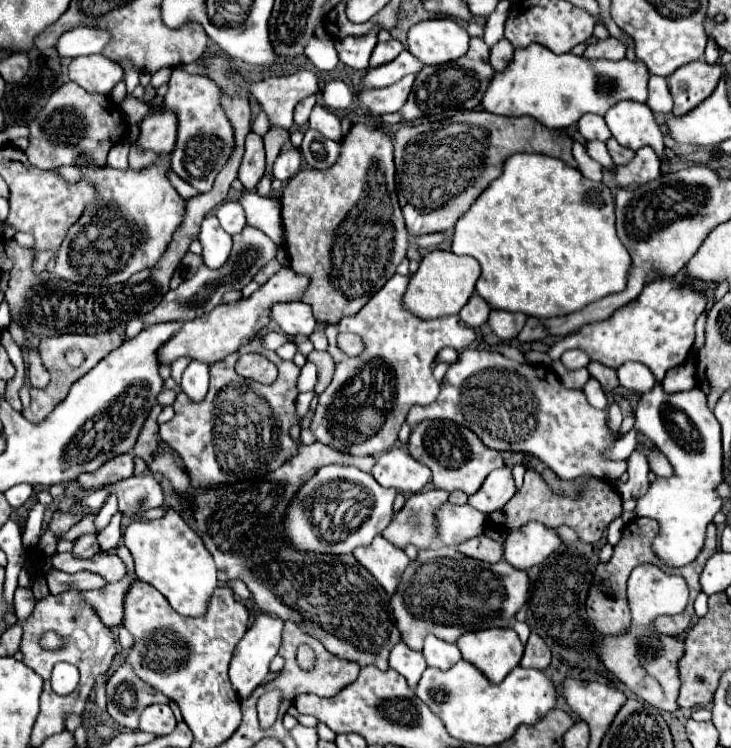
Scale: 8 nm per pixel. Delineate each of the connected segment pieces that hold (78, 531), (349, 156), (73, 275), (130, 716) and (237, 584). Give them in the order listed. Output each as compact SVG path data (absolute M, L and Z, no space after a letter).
M96 511L88 513L74 529L70 529L70 533L66 533L66 541L74 541L78 535L84 535L84 533L96 533L94 519L96 519Z
M356 123L344 135L340 157L330 169L300 171L286 187L282 191L282 221L286 229L284 245L292 261L290 267L312 279L302 301L312 307L318 323L338 323L338 319L358 313L386 285L408 251L408 233L394 183L392 137L380 129L368 129L364 123Z
M158 155L158 161L142 171L102 167L98 171L82 173L74 165L54 169L54 173L62 175L66 183L78 183L78 179L84 177L90 179L94 187L98 187L98 195L94 197L94 203L90 203L90 207L86 207L86 211L80 215L78 223L70 227L62 247L56 253L56 267L54 267L56 277L74 283L88 283L88 285L116 285L128 281L134 273L142 269L150 269L158 263L158 259L164 255L172 239L172 233L180 227L186 215L186 201L178 195L178 191L168 181L168 161L170 155Z
M122 663L108 679L106 695L108 715L118 725L132 731L138 729L138 717L148 705L168 703L168 699L160 691L138 679L138 675L134 675L134 669L128 663Z
M240 580L228 581L228 587L233 591L234 595L240 600L246 600L251 597L249 589Z

